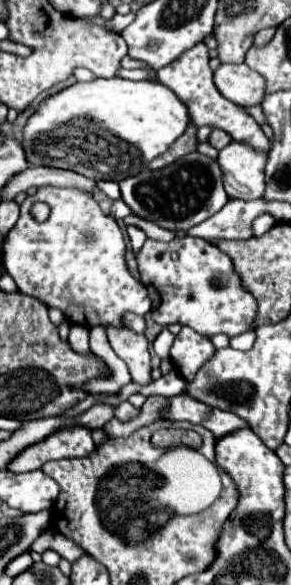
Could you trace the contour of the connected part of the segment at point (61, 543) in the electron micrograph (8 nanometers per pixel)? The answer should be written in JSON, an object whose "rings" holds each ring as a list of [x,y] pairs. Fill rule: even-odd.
{"rings":[[[51,529],[45,531],[45,533],[37,539],[37,543],[33,543],[33,547],[31,547],[31,551],[37,551],[37,553],[43,553],[43,551],[47,551],[47,549],[57,551],[61,557],[65,557],[65,559],[71,561],[71,563],[85,553],[75,541],[71,541],[69,537],[61,535],[59,531],[51,531]]]}

